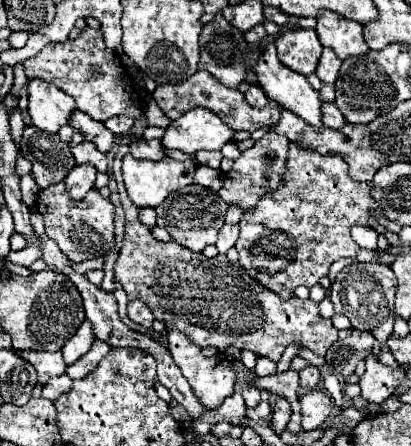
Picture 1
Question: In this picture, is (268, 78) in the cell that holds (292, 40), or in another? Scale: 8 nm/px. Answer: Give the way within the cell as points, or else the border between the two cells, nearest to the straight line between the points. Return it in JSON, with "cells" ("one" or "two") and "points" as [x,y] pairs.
{"cells":"two","points":[[274,42],[279,61],[283,65],[298,71],[301,75],[306,76]]}

